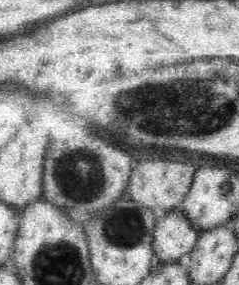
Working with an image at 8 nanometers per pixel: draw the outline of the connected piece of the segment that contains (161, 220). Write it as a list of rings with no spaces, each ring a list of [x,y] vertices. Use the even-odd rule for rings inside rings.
[[[181,207],[163,212],[154,218],[152,246],[155,260],[167,265],[183,258],[195,247],[200,232],[193,229]]]

